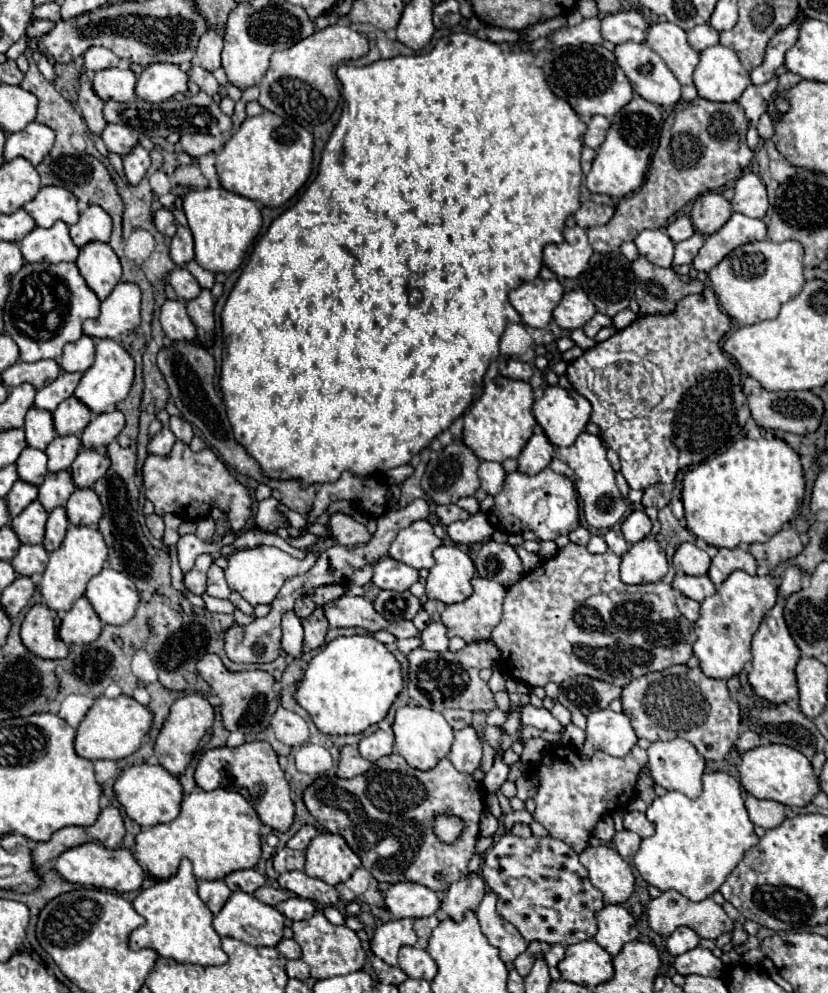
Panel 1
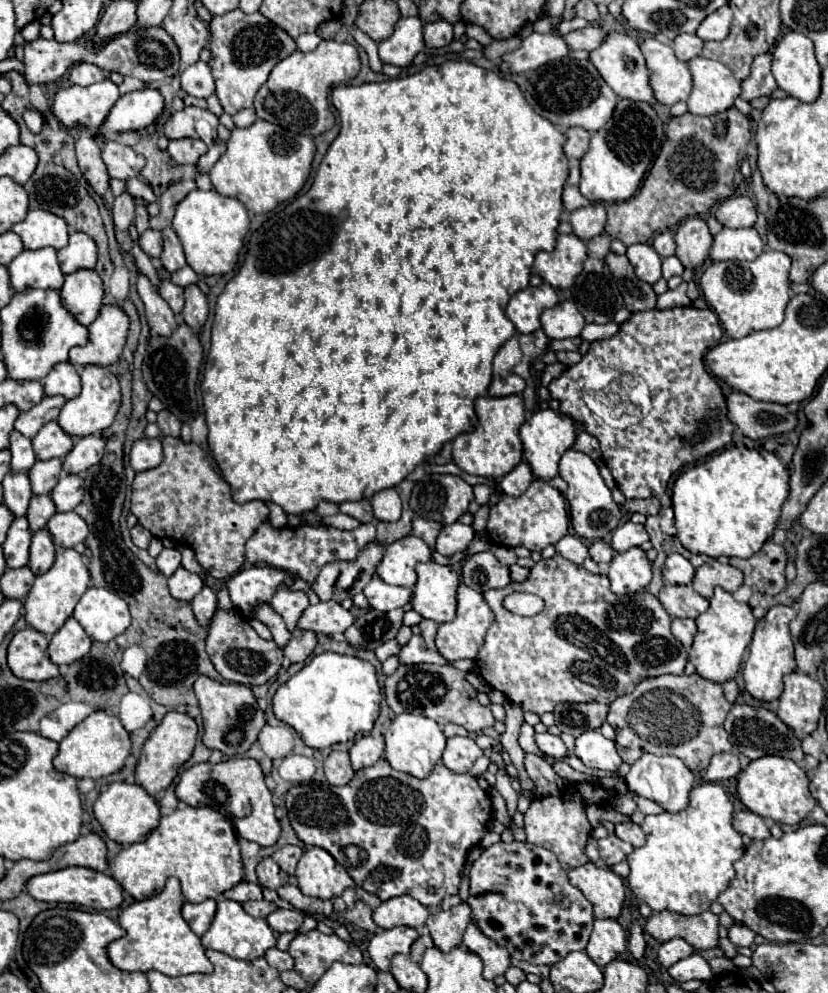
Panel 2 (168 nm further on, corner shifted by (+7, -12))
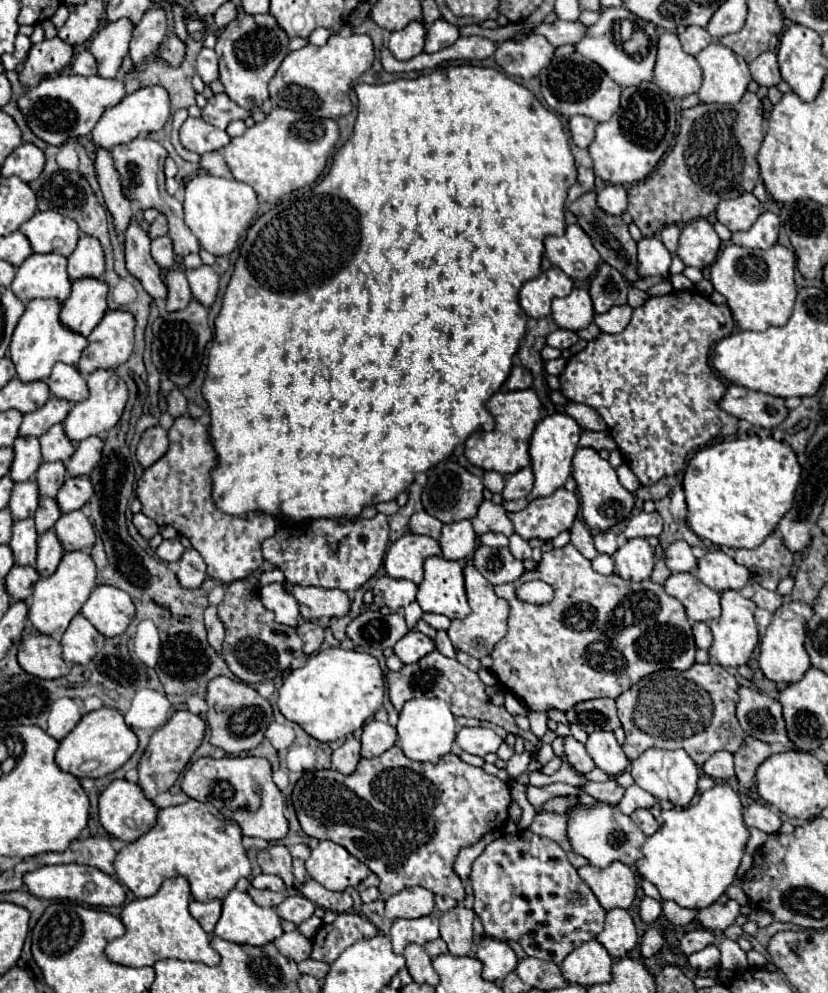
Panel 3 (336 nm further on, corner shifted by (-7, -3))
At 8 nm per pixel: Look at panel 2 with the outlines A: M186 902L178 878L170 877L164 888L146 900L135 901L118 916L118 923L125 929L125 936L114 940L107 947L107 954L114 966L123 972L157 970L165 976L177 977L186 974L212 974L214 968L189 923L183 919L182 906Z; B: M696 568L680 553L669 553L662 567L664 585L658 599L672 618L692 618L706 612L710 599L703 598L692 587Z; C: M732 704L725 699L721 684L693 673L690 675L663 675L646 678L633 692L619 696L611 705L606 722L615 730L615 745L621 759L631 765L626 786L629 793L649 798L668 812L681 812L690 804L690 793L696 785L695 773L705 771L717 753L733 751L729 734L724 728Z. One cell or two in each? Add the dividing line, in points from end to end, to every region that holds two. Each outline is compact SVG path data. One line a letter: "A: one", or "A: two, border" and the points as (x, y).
A: one
B: two, border (664, 583), (678, 584), (691, 585)
C: two, border (632, 765), (645, 752), (657, 755), (671, 754), (676, 755), (693, 773)

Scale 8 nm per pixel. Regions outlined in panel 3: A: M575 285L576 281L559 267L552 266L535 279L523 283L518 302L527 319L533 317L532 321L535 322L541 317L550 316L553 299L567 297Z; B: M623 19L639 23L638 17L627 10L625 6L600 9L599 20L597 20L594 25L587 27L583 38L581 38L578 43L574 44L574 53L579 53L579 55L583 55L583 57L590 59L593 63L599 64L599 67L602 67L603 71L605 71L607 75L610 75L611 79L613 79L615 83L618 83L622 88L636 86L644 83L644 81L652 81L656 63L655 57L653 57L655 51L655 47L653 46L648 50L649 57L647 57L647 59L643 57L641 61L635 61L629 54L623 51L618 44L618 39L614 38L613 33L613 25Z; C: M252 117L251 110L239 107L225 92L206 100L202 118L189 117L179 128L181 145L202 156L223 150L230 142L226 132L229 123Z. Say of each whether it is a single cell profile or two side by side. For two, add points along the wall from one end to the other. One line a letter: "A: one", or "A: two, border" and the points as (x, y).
A: one
B: one
C: two, border (202, 117), (213, 126), (225, 130)

